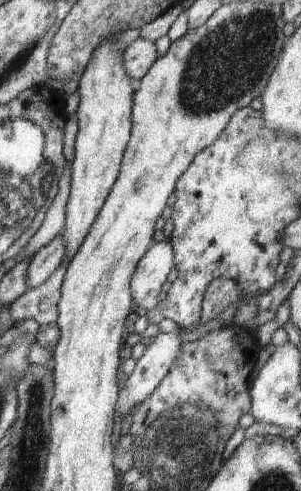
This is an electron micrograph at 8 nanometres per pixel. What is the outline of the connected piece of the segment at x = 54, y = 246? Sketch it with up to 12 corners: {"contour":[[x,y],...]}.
{"contour":[[59,231],[28,261],[27,290],[43,285],[63,259]]}

